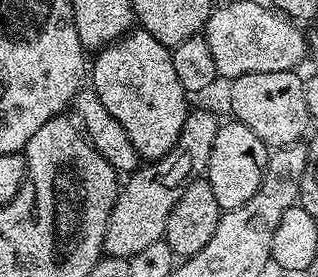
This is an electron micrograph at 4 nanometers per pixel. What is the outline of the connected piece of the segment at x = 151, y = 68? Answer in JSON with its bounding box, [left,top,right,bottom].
[90,27,190,163]

